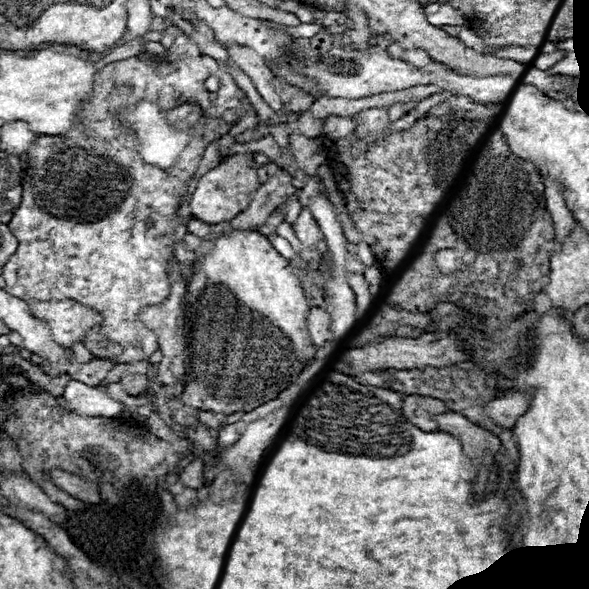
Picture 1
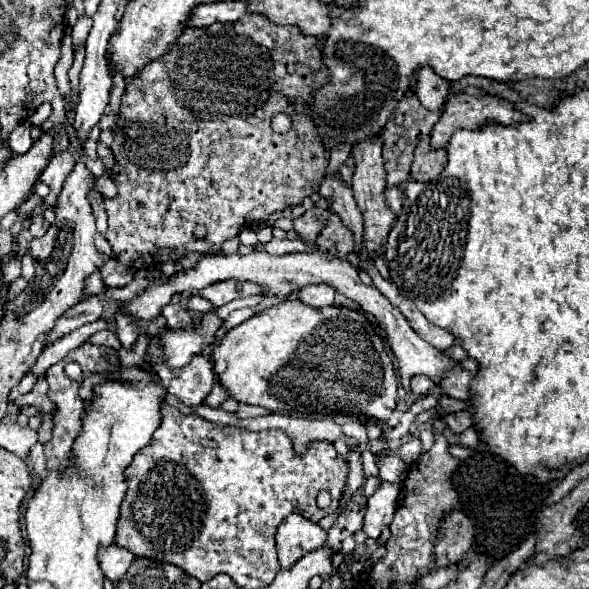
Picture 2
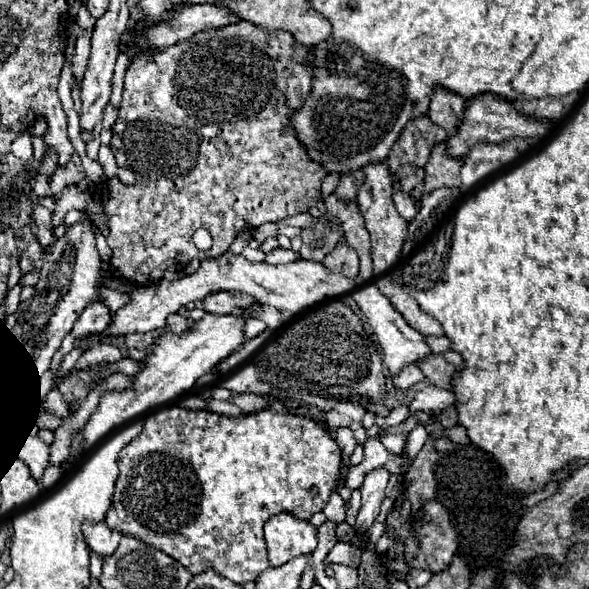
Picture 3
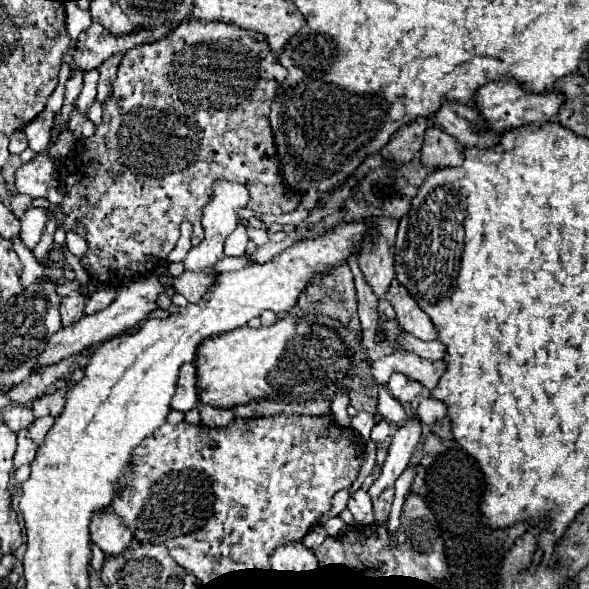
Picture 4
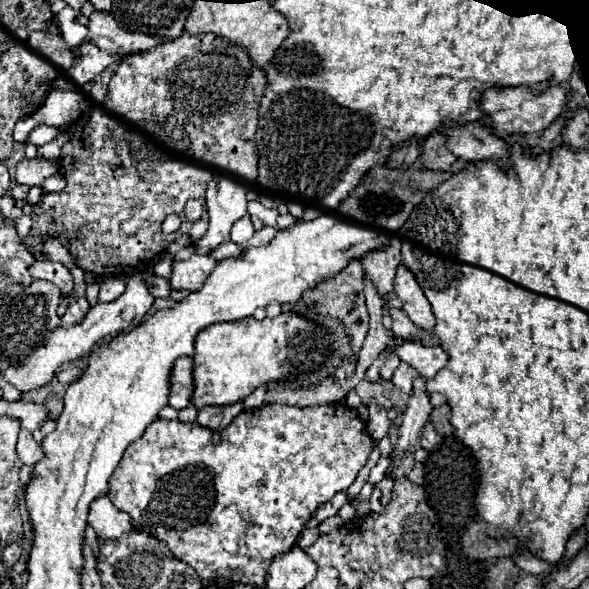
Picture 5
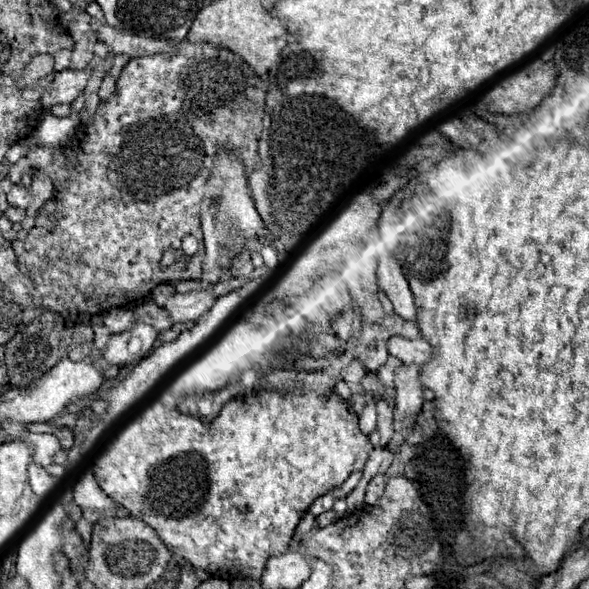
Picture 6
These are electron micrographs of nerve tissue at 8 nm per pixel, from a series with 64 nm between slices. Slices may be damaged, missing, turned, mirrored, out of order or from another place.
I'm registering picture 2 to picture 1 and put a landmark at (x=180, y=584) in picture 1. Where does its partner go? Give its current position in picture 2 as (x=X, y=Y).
(x=568, y=440)

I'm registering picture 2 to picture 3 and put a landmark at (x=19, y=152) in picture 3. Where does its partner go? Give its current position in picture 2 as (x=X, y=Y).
(x=15, y=147)

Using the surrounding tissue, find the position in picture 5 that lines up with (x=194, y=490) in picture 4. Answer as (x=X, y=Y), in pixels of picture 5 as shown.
(x=196, y=486)

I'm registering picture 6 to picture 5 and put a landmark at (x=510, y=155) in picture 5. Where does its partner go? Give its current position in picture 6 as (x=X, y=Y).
(x=494, y=137)

